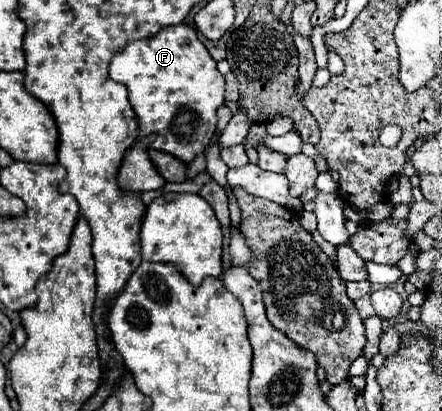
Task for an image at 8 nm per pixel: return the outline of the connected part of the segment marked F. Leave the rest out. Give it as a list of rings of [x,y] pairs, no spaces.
[[[186,23],[170,25],[158,31],[154,37],[136,39],[126,43],[110,63],[110,77],[128,87],[128,99],[138,115],[140,140],[150,134],[156,135],[150,149],[176,155],[180,161],[190,163],[200,151],[204,151],[216,131],[216,111],[224,105],[224,75],[216,69],[216,61],[198,39],[198,31]]]

